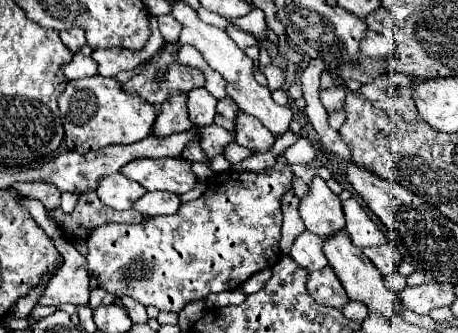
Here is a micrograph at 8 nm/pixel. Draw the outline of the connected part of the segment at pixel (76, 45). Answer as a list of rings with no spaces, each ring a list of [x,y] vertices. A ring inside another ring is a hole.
[[[79,27],[73,28],[69,31],[61,31],[59,36],[73,54],[77,54],[81,47],[86,44],[85,31]]]

